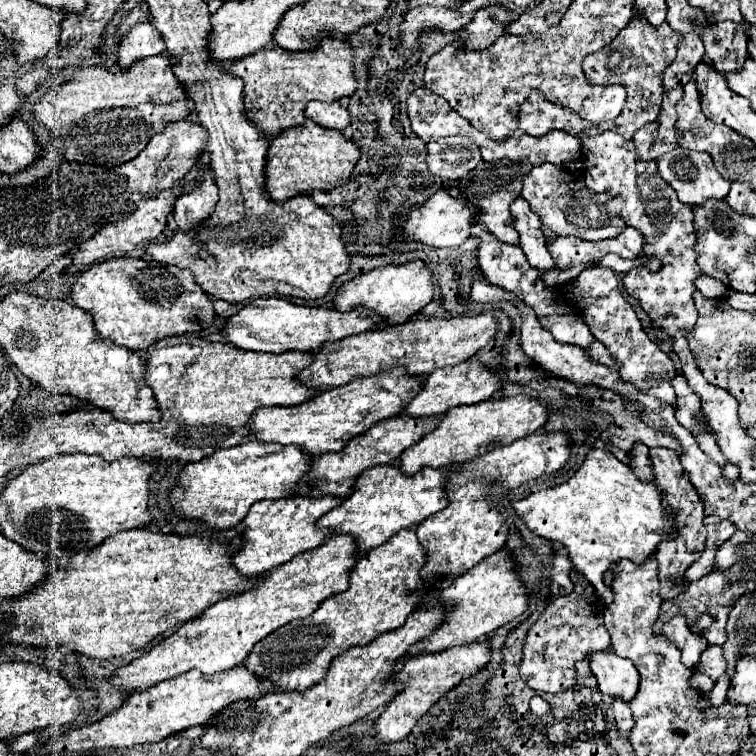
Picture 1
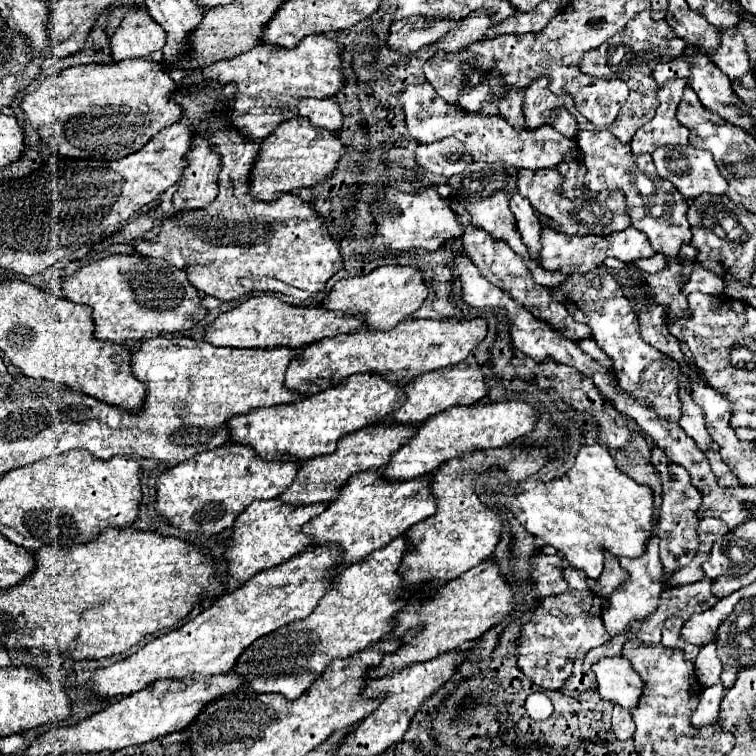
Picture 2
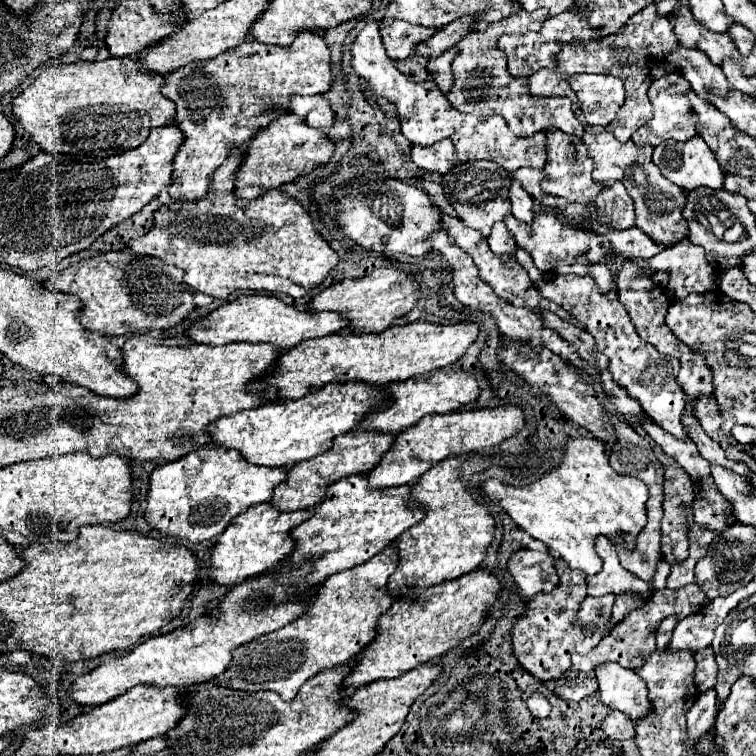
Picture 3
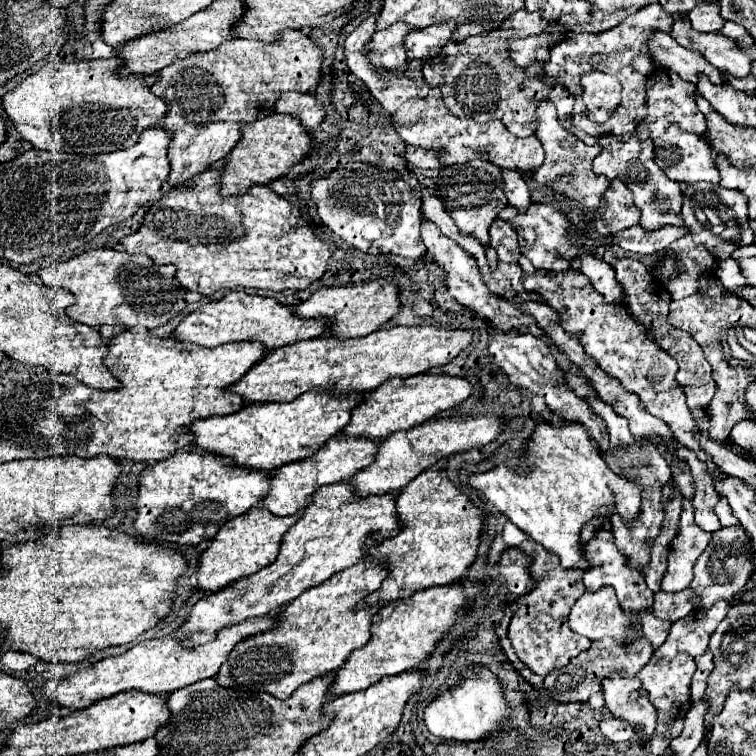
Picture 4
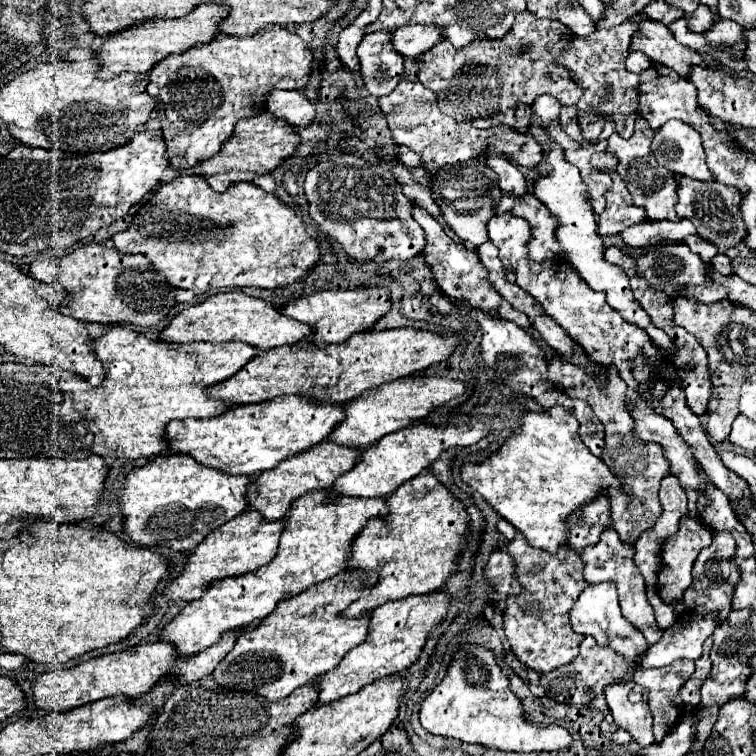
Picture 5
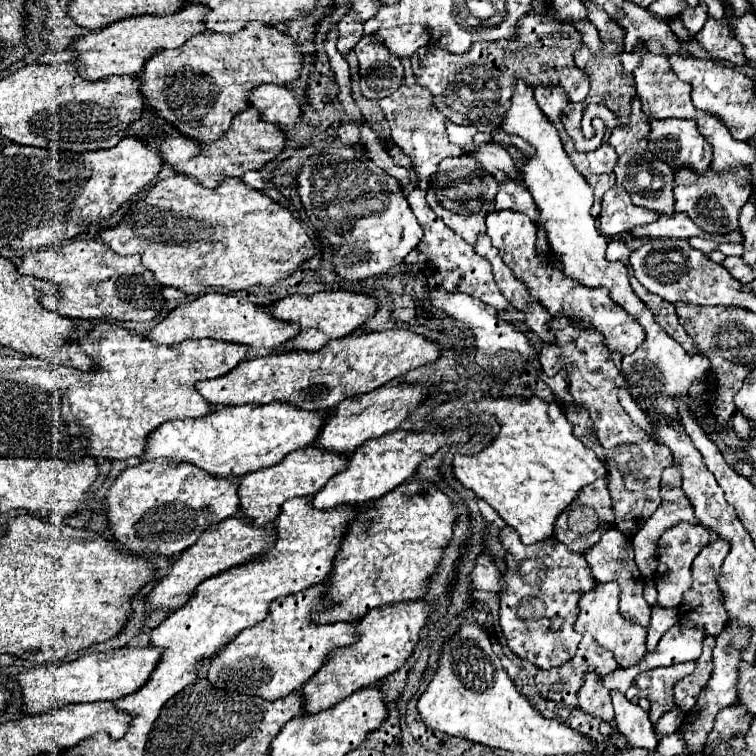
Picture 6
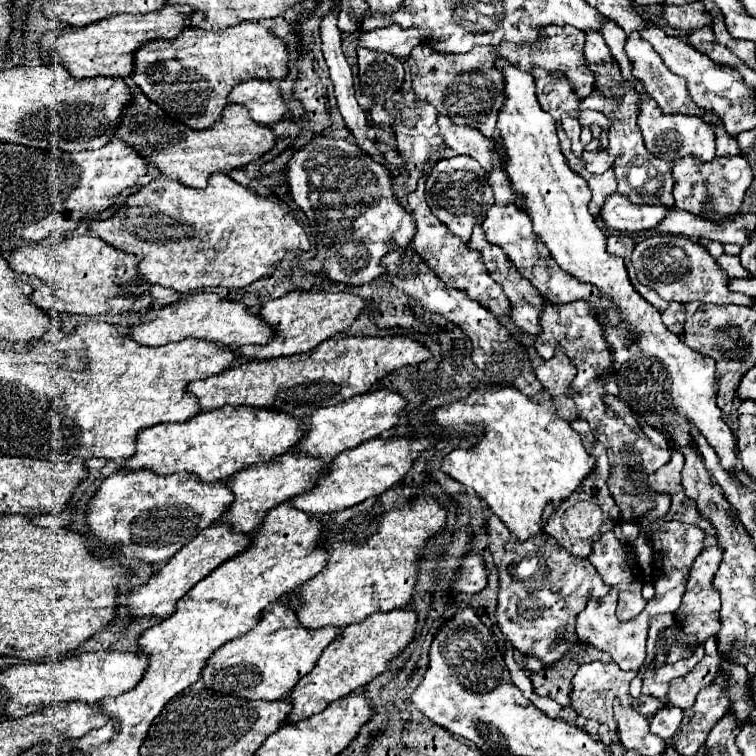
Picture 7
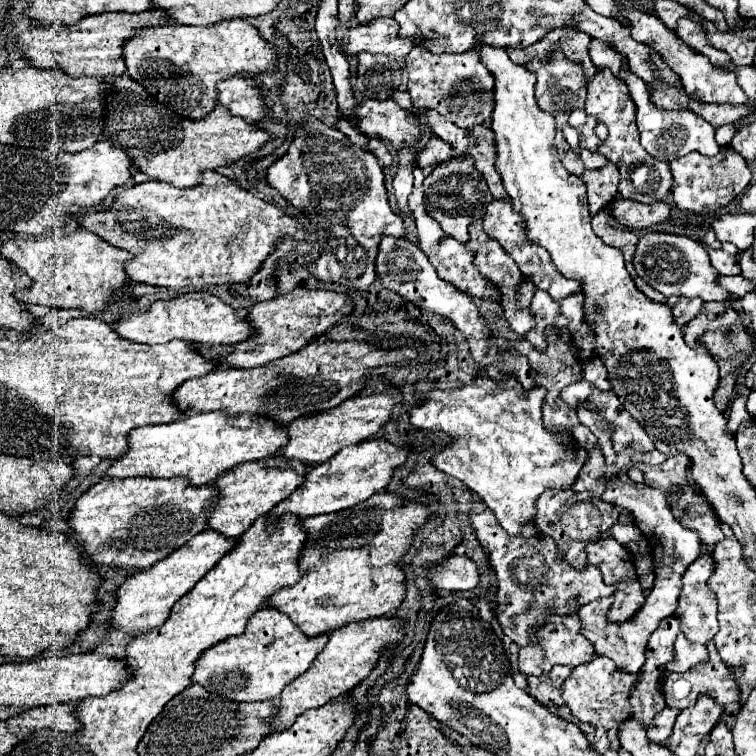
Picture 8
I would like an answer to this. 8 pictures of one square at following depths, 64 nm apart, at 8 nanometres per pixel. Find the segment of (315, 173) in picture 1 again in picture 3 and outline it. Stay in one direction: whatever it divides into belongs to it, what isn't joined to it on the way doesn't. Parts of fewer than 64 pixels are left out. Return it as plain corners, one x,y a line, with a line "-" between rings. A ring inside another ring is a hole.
296,114
278,116
268,128
260,128
244,150
240,168
234,172
234,192
238,198
256,198
270,188
292,182
300,174
308,174
312,168
326,164
332,156
334,144
326,138
324,132
304,124
304,118

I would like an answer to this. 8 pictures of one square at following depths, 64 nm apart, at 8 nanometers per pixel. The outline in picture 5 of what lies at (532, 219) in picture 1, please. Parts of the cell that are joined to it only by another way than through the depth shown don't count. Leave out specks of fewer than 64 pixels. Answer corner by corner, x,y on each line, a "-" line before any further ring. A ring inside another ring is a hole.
490,156
486,166
498,174
498,186
502,188
502,192
508,192
512,196
526,194
528,184
526,184
524,176
506,156

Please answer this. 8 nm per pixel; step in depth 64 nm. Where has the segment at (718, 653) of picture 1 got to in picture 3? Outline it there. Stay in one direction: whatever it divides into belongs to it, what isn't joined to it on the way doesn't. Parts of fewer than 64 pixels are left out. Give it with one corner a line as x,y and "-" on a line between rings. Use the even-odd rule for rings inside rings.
706,648
700,654
696,652
694,658
696,658
694,684
696,684
698,692
706,692
716,682
716,670
718,670
718,666
716,666
716,660
714,660
714,652
712,652
712,648

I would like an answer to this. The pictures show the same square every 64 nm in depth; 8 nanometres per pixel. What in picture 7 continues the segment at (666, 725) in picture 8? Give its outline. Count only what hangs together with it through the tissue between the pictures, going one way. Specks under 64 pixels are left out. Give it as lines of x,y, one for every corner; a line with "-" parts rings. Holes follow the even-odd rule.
664,706
662,710
656,712
656,716
650,722
650,732
660,736
664,742
668,742
672,738
672,734
676,732
678,724
682,720
682,710
674,708
674,706

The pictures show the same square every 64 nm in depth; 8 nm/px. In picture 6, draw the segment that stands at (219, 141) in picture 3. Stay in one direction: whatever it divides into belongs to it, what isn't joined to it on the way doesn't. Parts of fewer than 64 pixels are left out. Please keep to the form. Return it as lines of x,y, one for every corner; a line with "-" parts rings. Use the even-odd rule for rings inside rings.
252,22
234,34
204,30
176,50
156,52
140,74
140,92
148,104
182,134
200,142
220,138
232,116
248,108
246,94
258,84
290,84
300,74
302,56
294,40
270,24

